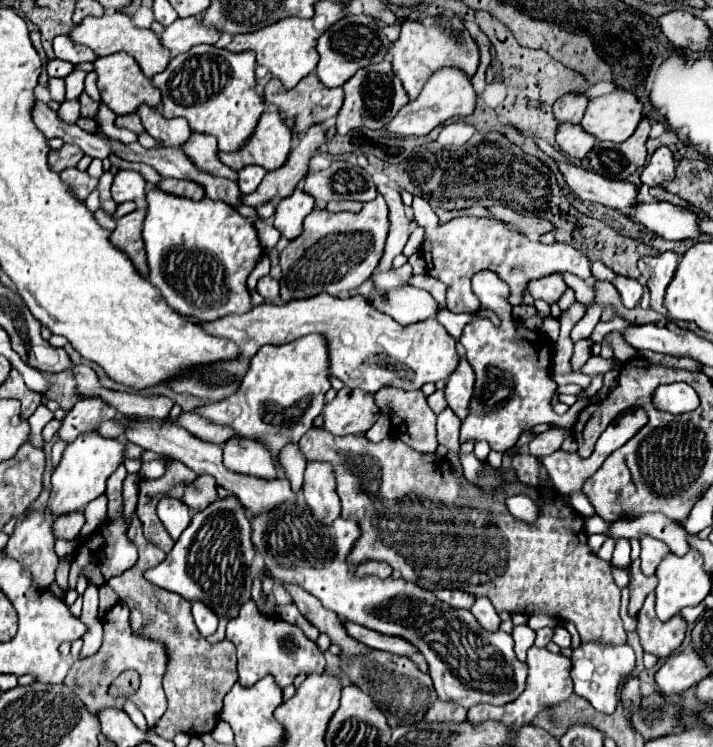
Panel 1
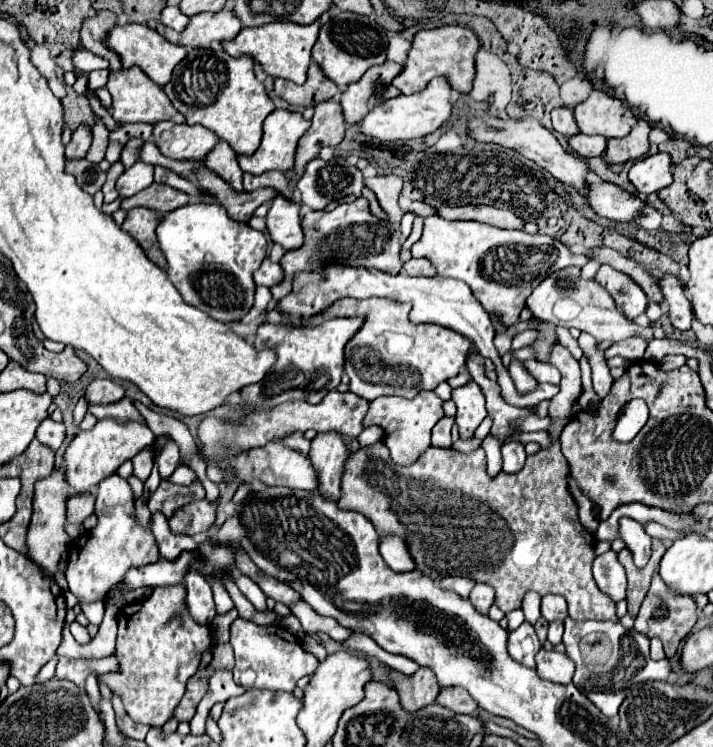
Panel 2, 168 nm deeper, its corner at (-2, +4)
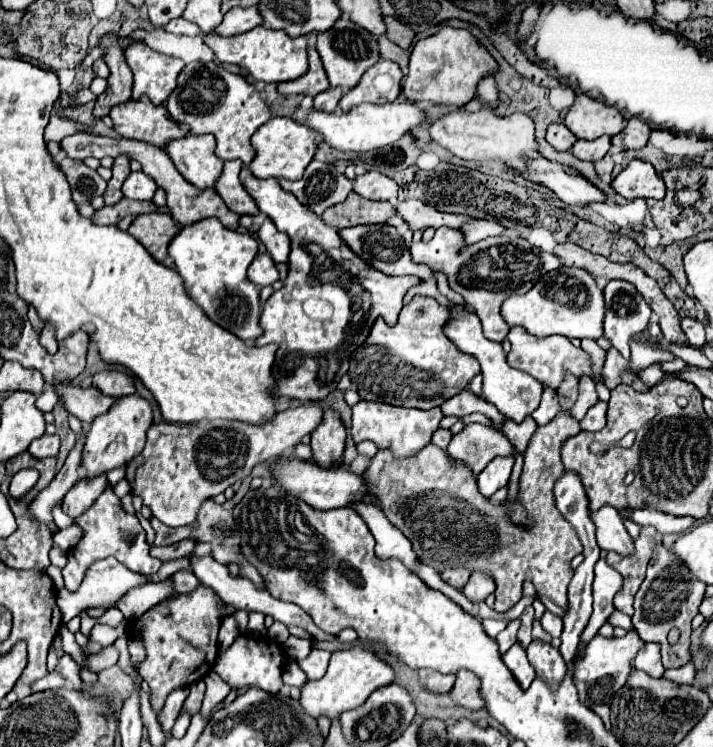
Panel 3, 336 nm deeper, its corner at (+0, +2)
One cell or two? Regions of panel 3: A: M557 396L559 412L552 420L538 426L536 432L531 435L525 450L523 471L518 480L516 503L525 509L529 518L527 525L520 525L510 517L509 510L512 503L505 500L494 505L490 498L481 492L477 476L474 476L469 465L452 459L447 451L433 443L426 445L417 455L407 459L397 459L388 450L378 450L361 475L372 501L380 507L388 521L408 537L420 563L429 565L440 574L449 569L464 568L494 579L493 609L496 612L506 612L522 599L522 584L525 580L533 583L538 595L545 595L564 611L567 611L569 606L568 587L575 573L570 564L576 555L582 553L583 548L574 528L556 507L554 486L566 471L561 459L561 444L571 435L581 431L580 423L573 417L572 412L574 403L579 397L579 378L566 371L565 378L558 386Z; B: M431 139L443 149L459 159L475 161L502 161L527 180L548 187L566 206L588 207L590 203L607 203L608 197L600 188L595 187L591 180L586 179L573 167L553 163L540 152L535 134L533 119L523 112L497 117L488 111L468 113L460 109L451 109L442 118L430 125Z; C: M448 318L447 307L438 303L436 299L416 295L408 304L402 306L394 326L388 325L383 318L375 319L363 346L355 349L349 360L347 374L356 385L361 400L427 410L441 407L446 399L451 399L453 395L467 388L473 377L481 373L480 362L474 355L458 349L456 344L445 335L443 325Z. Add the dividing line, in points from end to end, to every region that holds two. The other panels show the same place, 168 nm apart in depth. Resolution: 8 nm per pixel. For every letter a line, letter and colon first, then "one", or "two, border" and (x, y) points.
A: one
B: two, border (541, 155), (532, 158), (524, 168), (517, 172)
C: one

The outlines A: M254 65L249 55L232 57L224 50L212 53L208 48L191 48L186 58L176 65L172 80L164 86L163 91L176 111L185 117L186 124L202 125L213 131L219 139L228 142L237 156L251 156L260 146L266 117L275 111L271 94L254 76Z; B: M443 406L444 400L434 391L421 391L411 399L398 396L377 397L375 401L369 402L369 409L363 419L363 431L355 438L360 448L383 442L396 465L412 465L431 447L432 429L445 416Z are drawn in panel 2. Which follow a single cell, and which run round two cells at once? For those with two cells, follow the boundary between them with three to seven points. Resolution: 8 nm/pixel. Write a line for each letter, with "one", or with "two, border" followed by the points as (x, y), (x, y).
A: one
B: two, border (363, 428), (373, 425), (378, 426), (383, 431), (383, 441)

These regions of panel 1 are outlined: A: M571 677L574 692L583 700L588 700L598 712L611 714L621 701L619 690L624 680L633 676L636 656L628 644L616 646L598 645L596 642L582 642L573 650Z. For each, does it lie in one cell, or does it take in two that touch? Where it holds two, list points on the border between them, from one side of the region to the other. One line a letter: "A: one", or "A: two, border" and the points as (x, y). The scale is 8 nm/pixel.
A: one

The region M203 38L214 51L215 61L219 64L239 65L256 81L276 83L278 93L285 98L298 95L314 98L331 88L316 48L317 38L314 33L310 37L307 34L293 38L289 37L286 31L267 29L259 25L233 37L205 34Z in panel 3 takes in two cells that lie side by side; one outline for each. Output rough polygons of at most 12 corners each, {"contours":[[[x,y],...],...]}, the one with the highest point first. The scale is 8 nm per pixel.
{"contours":[[[263,25],[205,43],[256,81],[306,75],[308,34]],[[314,33],[308,37],[309,69],[294,81],[276,85],[291,98],[316,97],[330,89],[330,82],[316,48]]]}

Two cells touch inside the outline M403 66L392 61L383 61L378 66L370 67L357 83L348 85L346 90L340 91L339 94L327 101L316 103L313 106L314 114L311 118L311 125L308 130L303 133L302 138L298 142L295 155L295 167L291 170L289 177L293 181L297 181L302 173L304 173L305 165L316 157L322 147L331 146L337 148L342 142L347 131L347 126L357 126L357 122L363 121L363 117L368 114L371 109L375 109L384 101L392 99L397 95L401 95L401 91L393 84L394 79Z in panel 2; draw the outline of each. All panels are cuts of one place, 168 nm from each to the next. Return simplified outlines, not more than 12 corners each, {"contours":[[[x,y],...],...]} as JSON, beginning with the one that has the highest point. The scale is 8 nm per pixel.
{"contours":[[[399,63],[370,67],[340,91],[345,124],[401,95]],[[341,94],[313,106],[298,142],[297,181],[322,147],[337,148],[347,131]]]}

